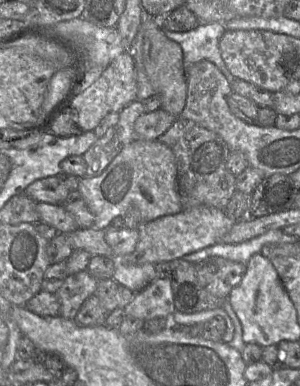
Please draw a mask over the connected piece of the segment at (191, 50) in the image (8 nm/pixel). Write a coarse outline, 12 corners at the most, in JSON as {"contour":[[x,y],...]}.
{"contour":[[220,22],[200,24],[186,32],[164,30],[182,48],[187,67],[208,60],[229,84],[239,79],[221,56]]}

